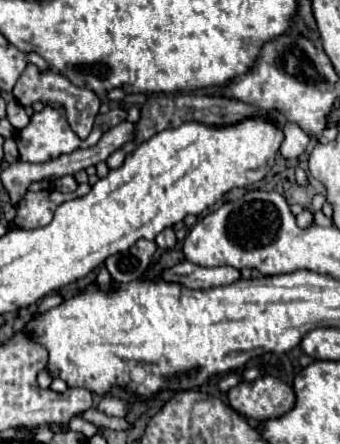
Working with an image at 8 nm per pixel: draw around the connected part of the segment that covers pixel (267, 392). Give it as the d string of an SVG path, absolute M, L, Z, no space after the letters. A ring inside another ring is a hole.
M265 375L251 383L239 383L227 393L229 405L243 417L253 421L265 421L269 417L281 417L295 405L293 389L277 377Z

